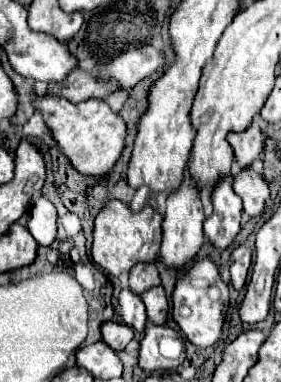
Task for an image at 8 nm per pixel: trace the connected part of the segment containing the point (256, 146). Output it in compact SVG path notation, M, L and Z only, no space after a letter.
M252 120L252 126L248 126L248 130L228 134L228 144L234 150L234 158L238 166L240 168L250 166L262 154L264 148L264 136L258 122Z

